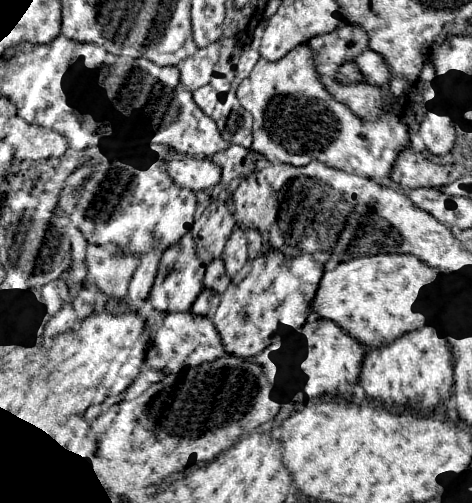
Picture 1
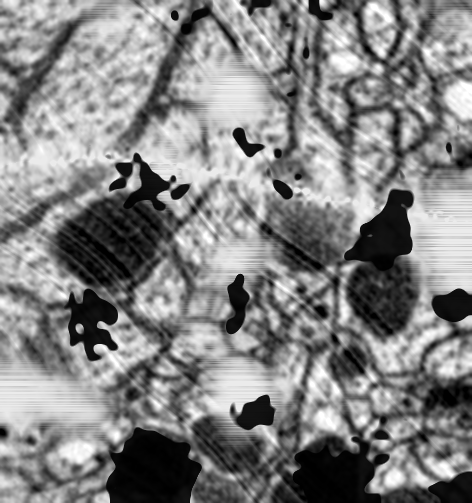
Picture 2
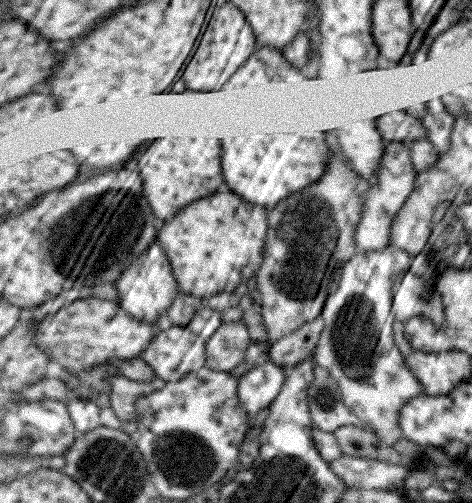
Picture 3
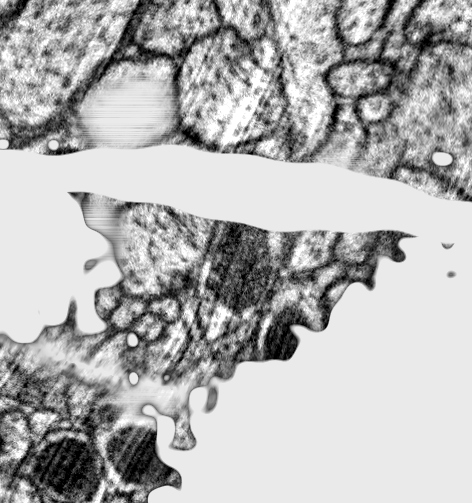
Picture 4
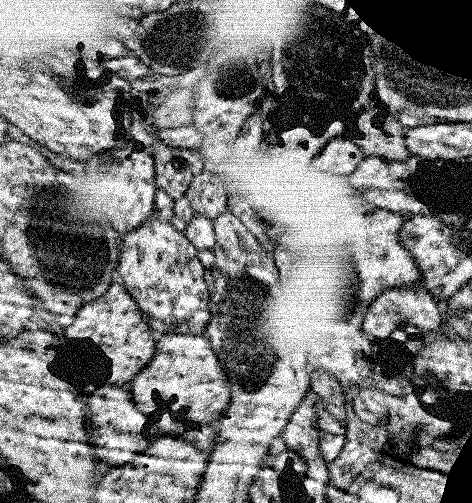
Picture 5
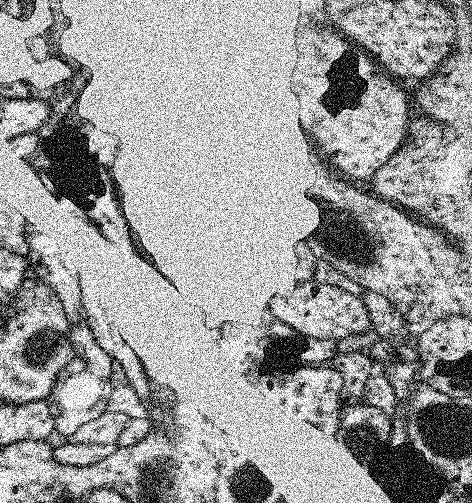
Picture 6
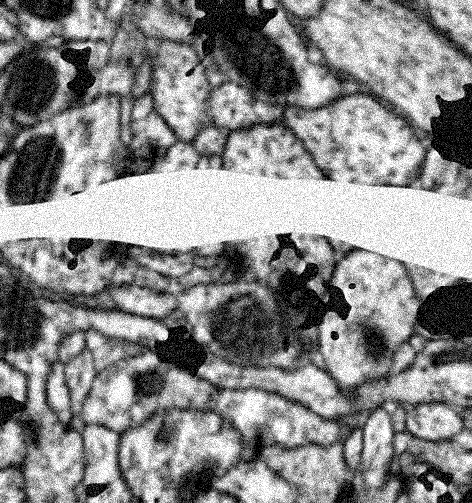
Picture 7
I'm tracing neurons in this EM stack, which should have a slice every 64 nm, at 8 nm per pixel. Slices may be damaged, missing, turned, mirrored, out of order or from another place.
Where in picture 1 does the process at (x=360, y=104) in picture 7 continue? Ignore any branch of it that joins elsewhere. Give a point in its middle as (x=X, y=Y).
(x=320, y=355)

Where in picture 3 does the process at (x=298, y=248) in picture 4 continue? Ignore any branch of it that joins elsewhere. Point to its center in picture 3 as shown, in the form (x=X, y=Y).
(x=397, y=181)

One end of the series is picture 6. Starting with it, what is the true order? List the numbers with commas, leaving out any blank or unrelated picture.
6, 7, 4, 3, 2, 1, 5

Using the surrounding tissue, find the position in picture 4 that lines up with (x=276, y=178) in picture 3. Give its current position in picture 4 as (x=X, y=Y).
(x=226, y=123)

